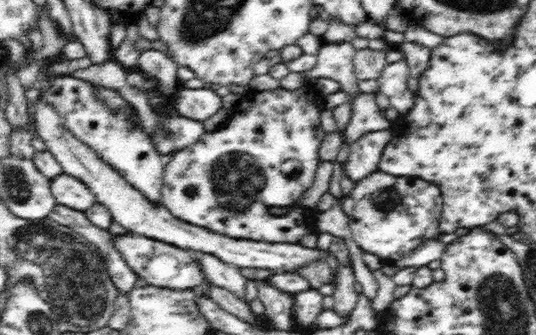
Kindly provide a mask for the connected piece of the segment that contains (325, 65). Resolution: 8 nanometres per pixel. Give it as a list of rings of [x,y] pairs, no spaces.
[[[323,42],[317,54],[315,66],[311,70],[302,72],[306,80],[311,78],[331,78],[340,84],[340,88],[356,98],[359,92],[359,83],[355,76],[353,60],[356,50],[350,42],[327,43]]]

